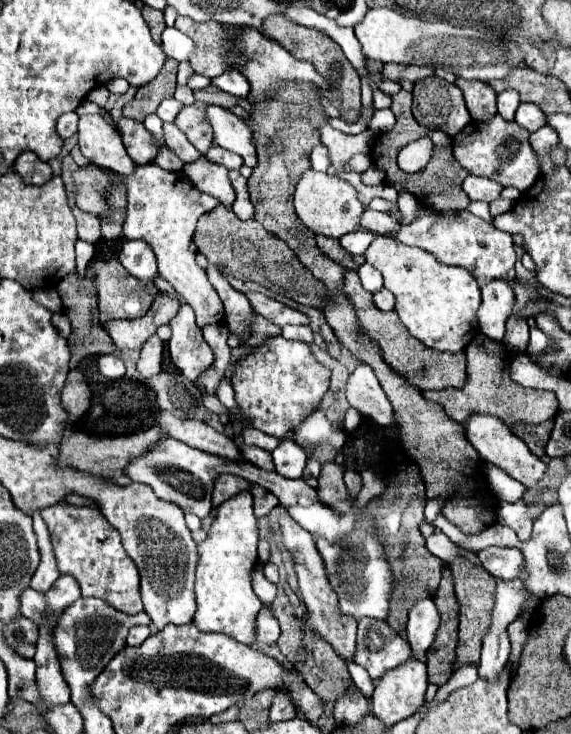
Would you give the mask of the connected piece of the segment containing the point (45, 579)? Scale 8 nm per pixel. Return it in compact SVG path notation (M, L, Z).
M38 510L32 514L32 518L34 518L34 532L38 536L40 556L42 556L42 562L36 570L36 574L32 576L32 588L38 592L46 592L56 582L60 572L56 566L56 558L54 558L54 550L52 550L52 542L50 542L50 534L48 534L44 518L40 516Z

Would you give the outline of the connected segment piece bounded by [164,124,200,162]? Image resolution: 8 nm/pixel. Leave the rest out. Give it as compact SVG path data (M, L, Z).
M164 124L164 138L166 138L166 146L182 162L194 162L196 158L200 158L200 152L188 142L188 138L174 124Z

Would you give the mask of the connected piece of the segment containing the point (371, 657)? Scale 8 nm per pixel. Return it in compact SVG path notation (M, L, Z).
M362 618L358 622L354 662L360 664L372 680L378 680L386 670L398 668L408 658L408 642L394 632L388 622L372 618Z

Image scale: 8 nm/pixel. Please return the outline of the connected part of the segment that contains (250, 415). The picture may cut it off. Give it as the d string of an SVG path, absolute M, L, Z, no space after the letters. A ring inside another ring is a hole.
M270 336L234 364L232 386L240 410L240 420L232 420L234 430L240 432L244 424L250 424L264 434L282 438L288 430L294 430L304 416L318 408L330 386L330 370L314 358L308 344Z

